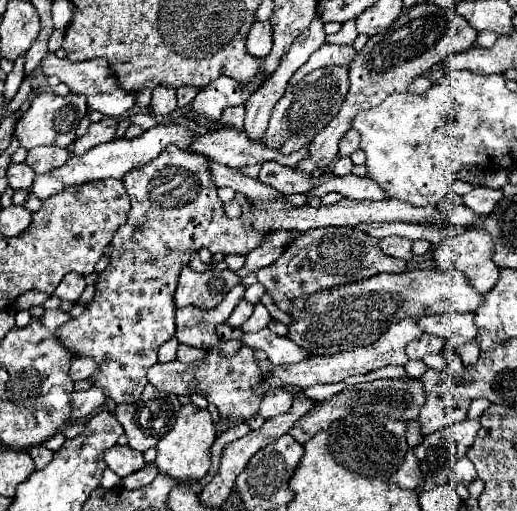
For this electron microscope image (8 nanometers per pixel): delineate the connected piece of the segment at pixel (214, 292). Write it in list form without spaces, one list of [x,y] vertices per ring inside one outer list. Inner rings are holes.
[[[186,267],[182,269],[178,287],[174,291],[174,305],[178,309],[188,307],[188,305],[194,305],[202,311],[214,309],[216,305],[220,305],[226,293],[238,283],[244,283],[244,285],[256,283],[256,273],[250,273],[246,279],[240,281],[236,273],[230,269],[196,273],[190,267]]]

